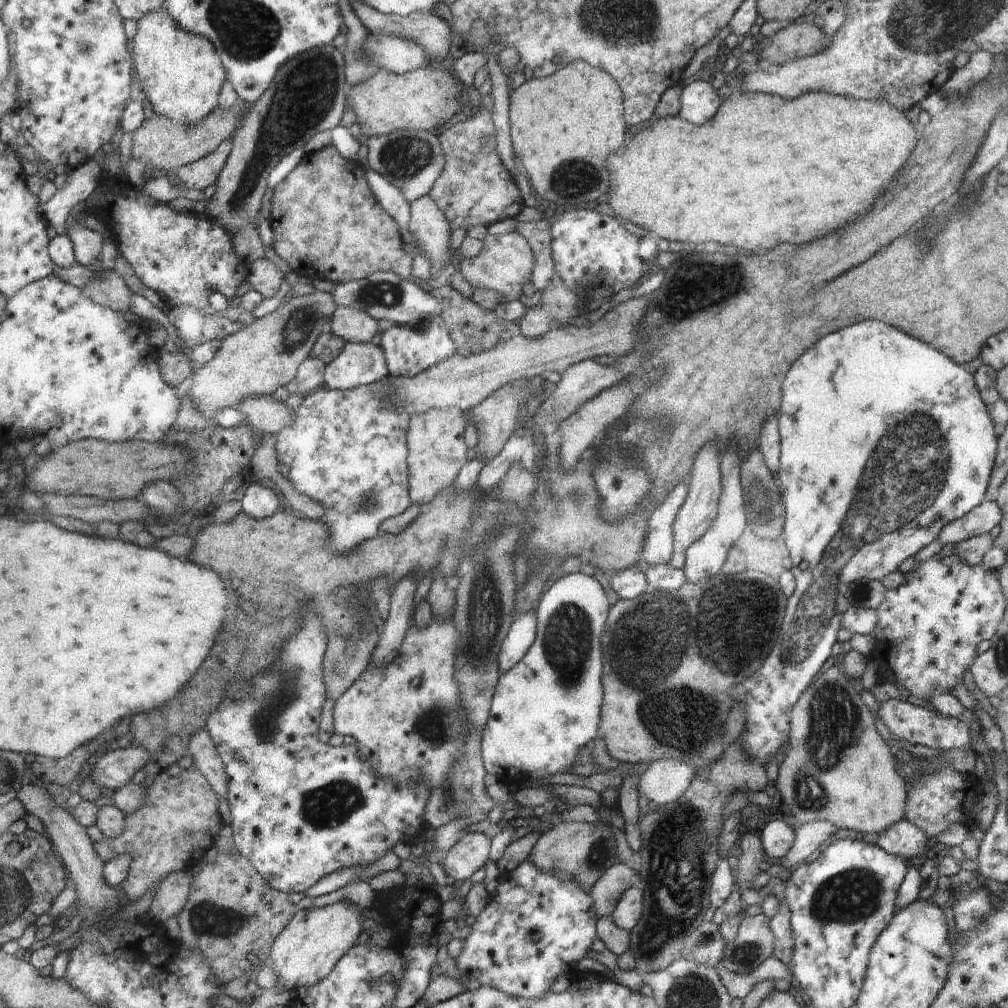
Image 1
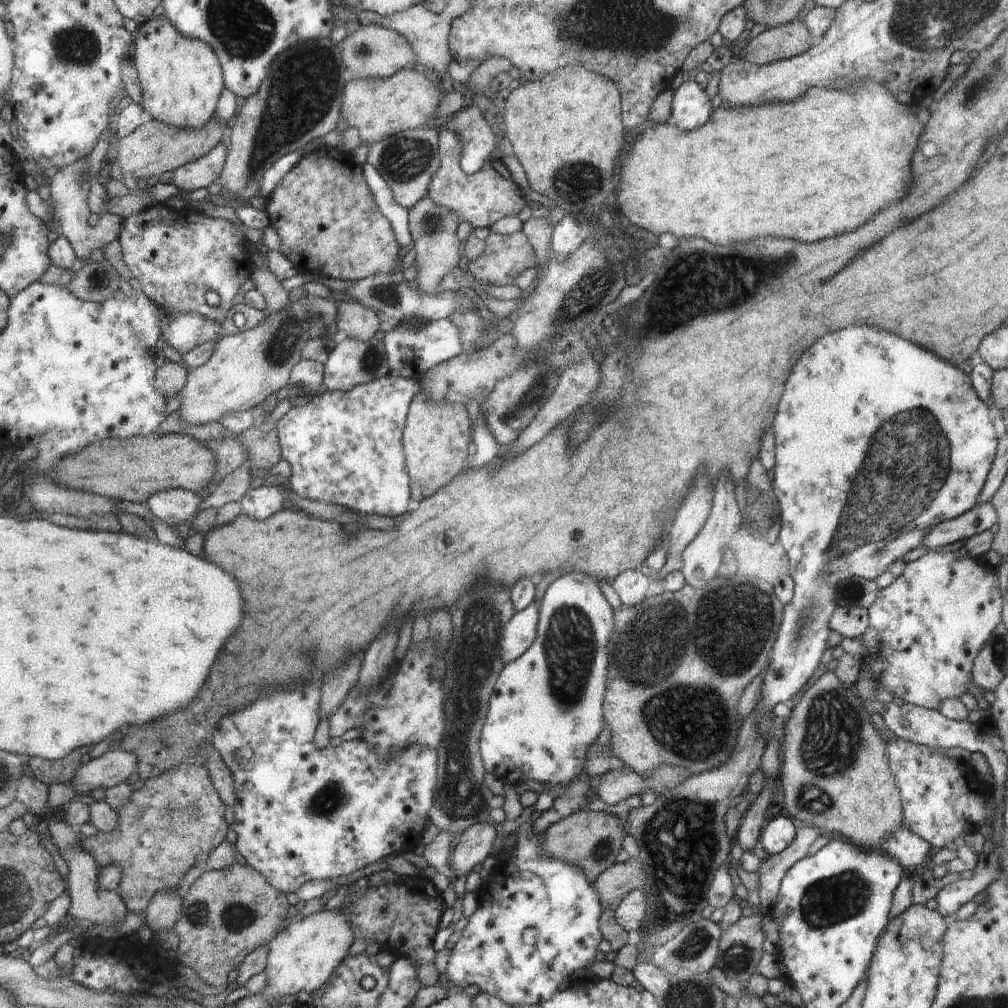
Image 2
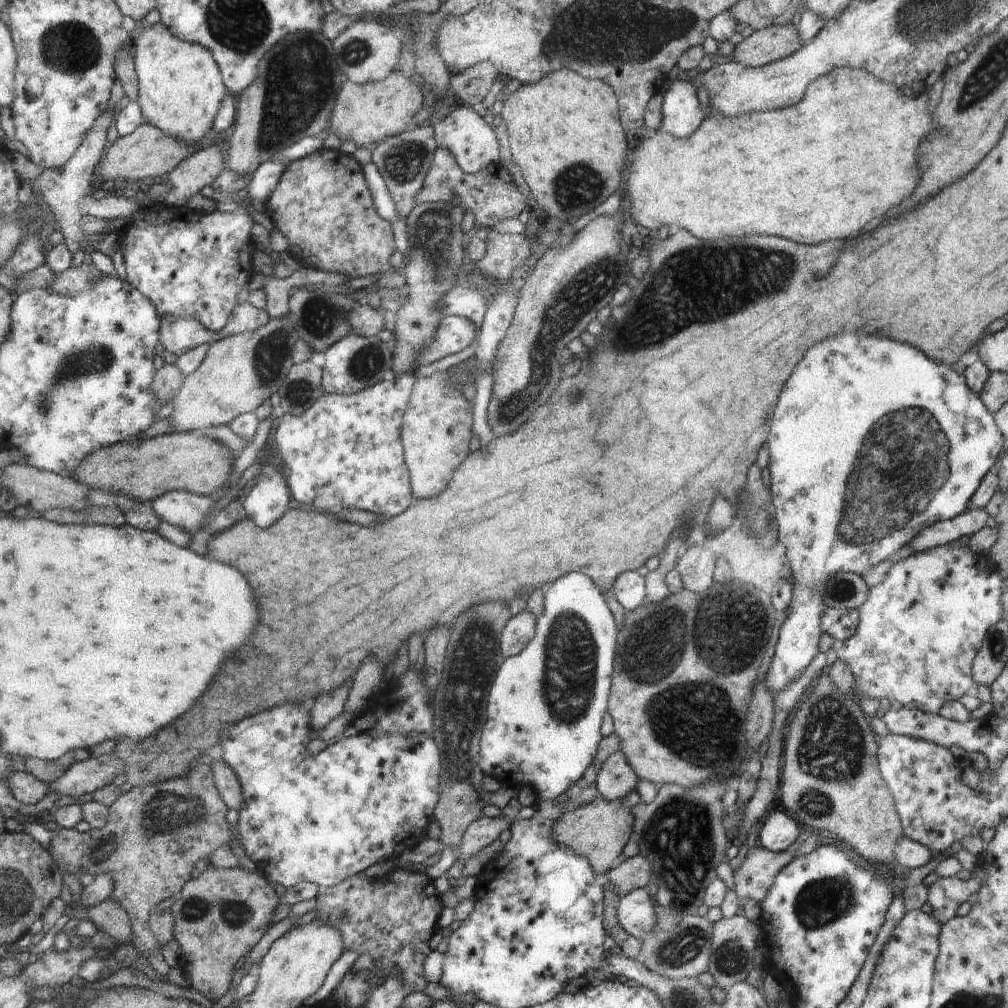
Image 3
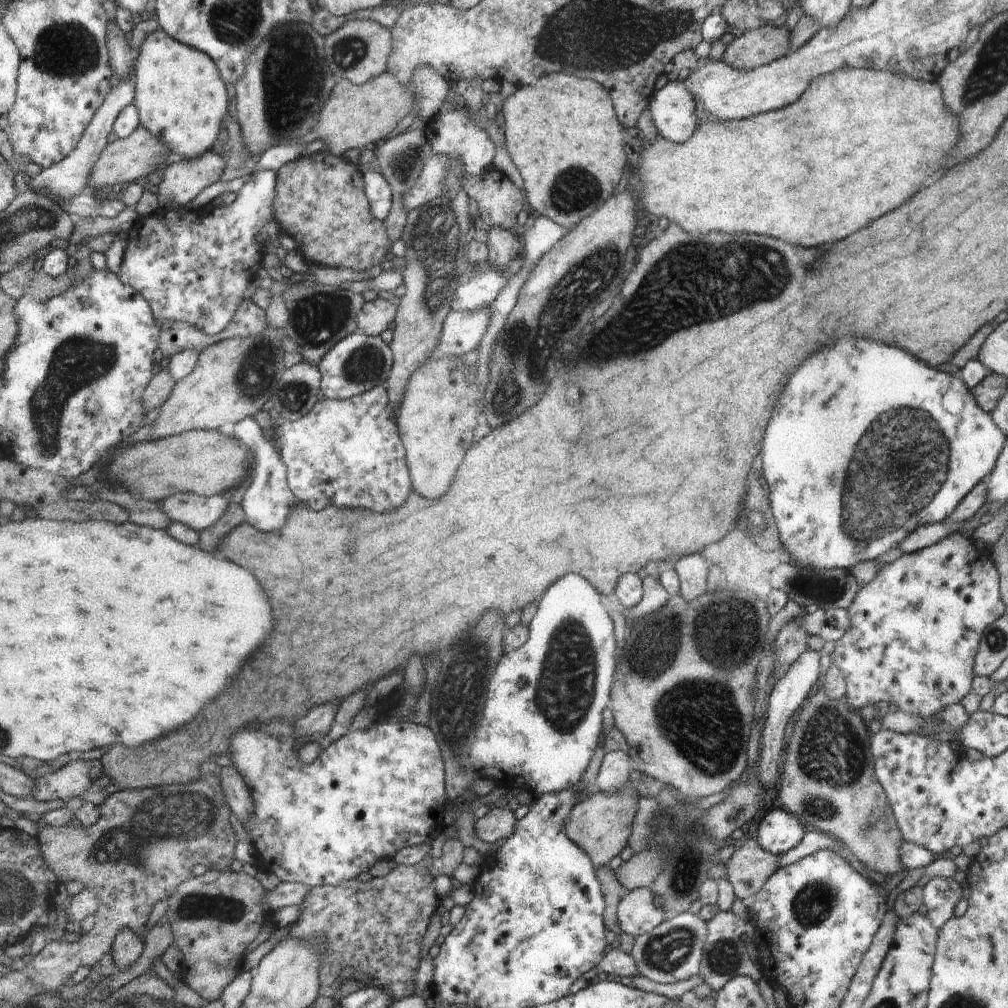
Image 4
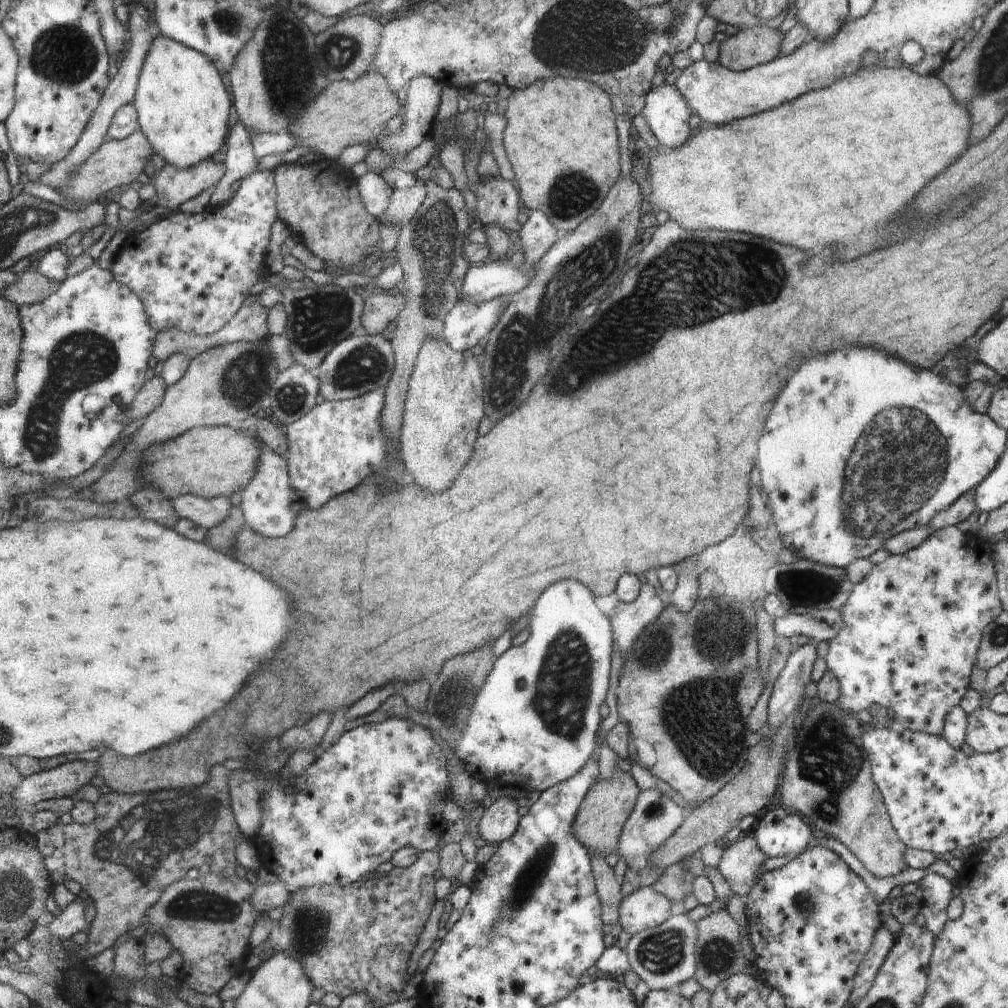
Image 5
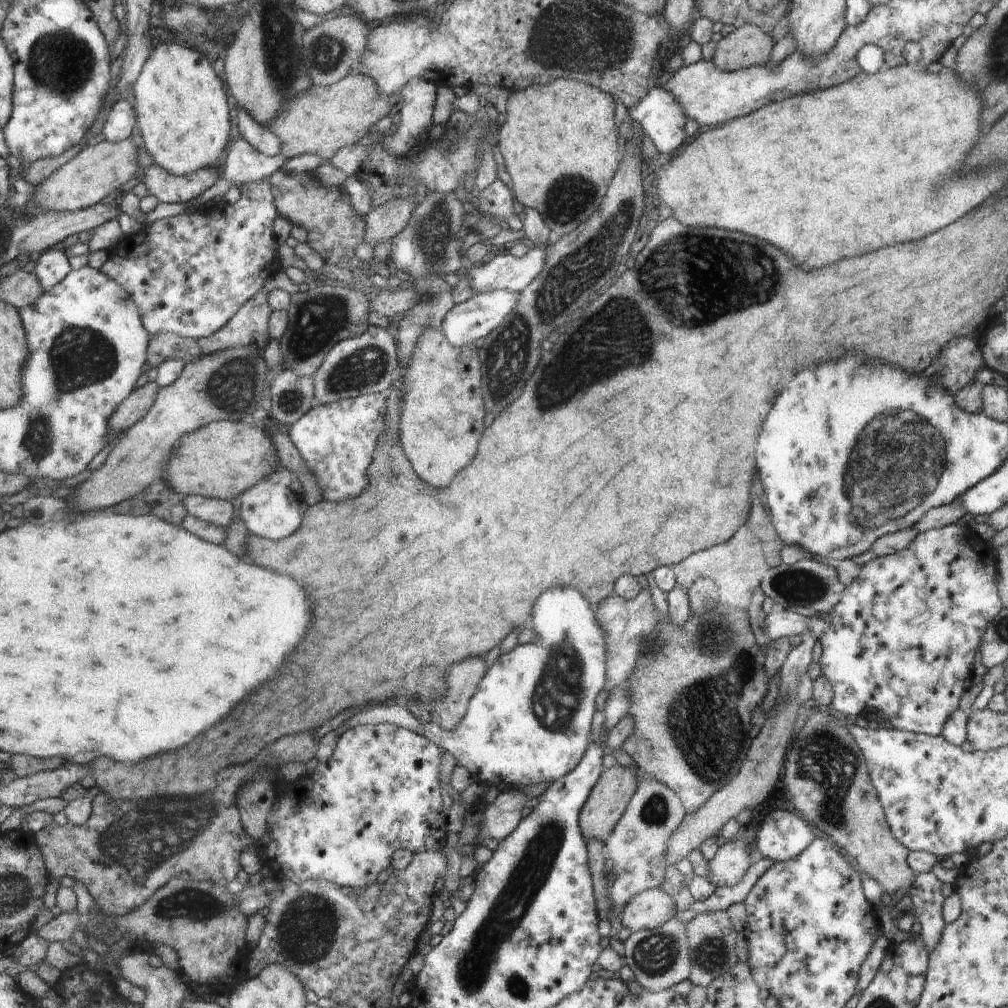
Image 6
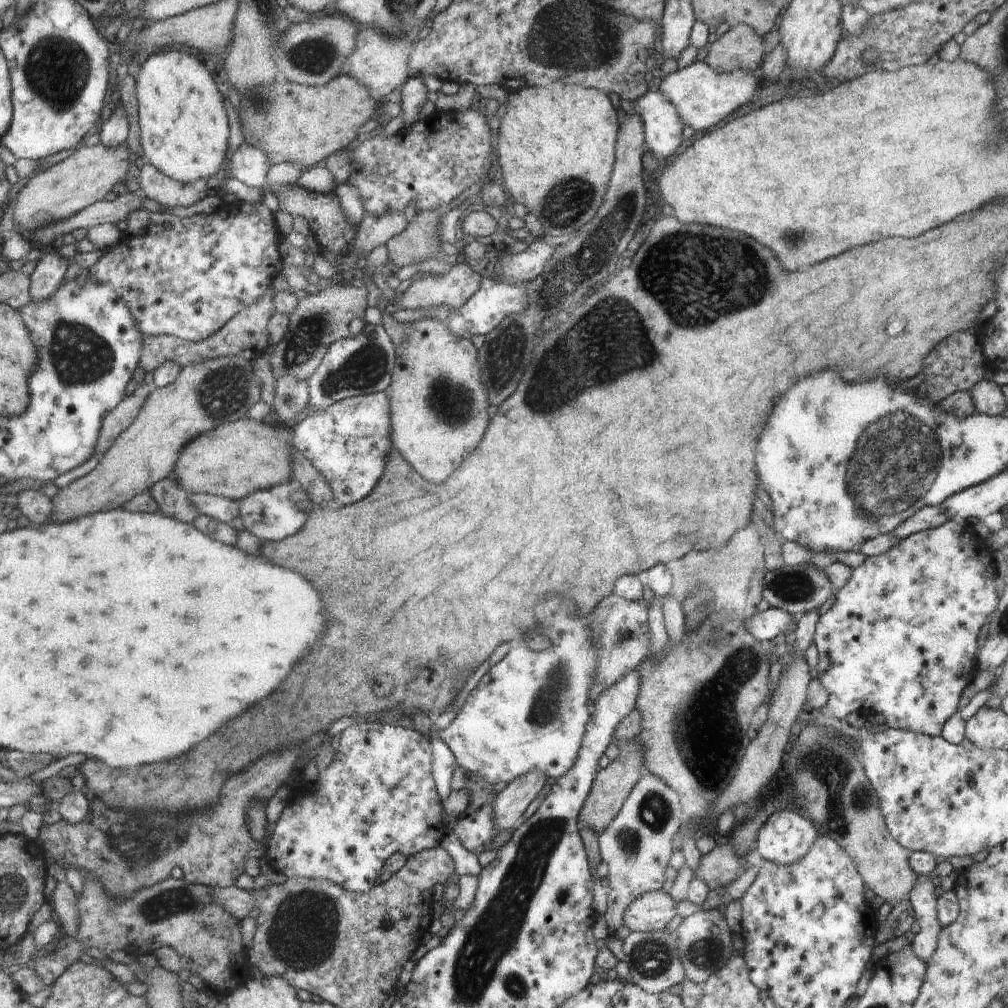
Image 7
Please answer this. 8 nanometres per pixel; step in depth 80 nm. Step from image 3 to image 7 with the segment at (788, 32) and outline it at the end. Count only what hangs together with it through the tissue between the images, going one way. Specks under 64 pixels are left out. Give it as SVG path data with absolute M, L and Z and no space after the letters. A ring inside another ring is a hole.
M747 24L730 27L708 50L706 61L715 71L731 73L737 70L756 71L762 64L762 38Z

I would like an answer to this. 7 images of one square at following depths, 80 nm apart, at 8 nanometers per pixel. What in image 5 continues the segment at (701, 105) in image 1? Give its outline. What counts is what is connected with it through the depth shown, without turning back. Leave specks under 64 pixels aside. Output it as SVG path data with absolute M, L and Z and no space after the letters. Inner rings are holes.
M662 85L647 94L641 115L665 147L681 147L694 133L688 125L693 112L674 85Z

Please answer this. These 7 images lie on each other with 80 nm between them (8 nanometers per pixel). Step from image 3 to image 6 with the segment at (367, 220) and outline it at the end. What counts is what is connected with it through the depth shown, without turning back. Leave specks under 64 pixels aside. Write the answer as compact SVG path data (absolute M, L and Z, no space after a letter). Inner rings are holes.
M279 169L269 178L280 216L307 230L307 243L320 254L325 263L349 265L356 258L356 247L365 242L368 230L366 216L363 217L354 208L350 195L342 187L337 189L323 185L314 171L292 174Z

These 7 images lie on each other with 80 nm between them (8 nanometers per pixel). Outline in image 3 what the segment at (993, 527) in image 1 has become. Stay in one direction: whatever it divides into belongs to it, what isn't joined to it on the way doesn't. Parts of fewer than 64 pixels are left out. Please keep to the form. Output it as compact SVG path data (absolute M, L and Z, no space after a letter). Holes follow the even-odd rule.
M968 509L953 519L936 521L923 529L911 540L910 548L916 553L956 542L962 536L971 537L991 523L985 509Z

